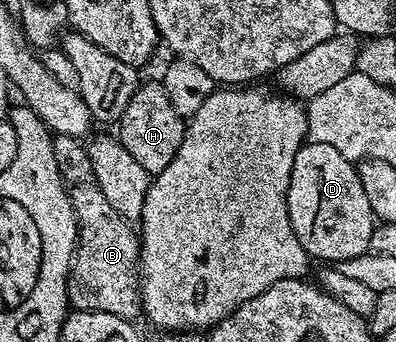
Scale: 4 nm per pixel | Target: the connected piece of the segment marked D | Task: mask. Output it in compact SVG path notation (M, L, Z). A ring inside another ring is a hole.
M310 142L295 154L286 209L307 257L322 260L318 262L345 262L371 251L370 239L376 229L374 212L368 206L357 167L332 146Z

